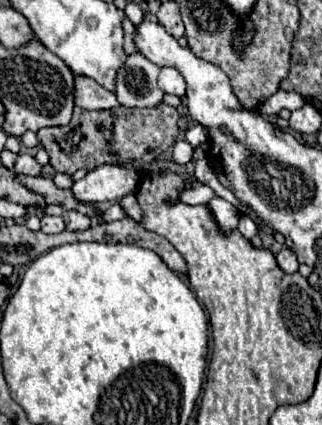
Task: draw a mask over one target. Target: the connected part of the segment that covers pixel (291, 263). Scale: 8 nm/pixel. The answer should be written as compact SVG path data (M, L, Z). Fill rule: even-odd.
M283 248L279 254L275 254L275 258L277 258L279 268L281 268L285 274L293 274L293 272L297 272L299 262L297 262L297 256L295 256L289 248Z

